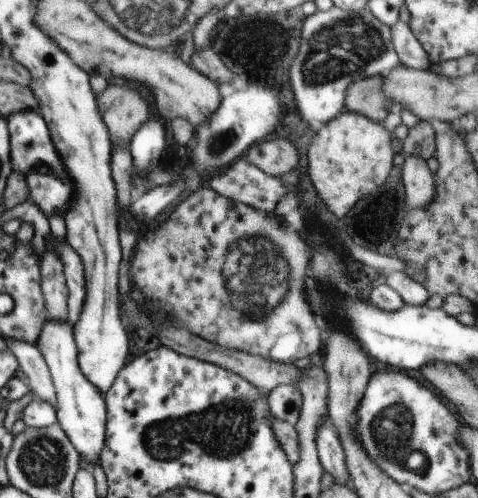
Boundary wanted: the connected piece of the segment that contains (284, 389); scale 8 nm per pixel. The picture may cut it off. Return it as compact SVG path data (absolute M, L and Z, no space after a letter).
M294 384L279 385L270 390L267 396L268 407L273 418L295 426L302 407L302 396L299 389Z

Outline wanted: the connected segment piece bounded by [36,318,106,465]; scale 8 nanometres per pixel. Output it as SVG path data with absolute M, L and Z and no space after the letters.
M66 318L46 319L36 347L48 366L56 392L56 422L69 436L78 456L95 465L104 443L106 404L104 395L79 370L73 333L72 324Z

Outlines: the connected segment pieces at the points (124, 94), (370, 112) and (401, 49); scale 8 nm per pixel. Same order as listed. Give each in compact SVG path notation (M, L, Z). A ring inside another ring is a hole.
M111 84L97 94L101 100L101 112L105 112L105 124L113 128L113 140L125 144L133 133L149 118L149 104L139 96L135 88Z
M379 75L365 77L351 84L345 98L345 110L383 123L385 116L394 110L394 105L383 92L382 78Z
M395 21L391 26L391 39L400 64L418 71L430 70L430 62L418 40L413 36L408 23Z

